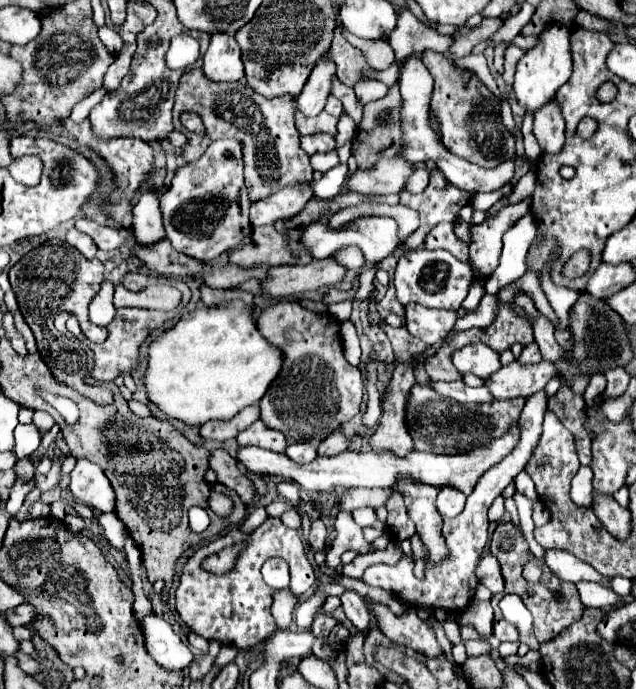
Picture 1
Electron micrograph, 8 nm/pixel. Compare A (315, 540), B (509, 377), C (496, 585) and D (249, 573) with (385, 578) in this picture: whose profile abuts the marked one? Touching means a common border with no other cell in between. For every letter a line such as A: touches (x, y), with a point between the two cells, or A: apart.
A: apart
B: touches (534, 392)
C: touches (476, 567)
D: apart

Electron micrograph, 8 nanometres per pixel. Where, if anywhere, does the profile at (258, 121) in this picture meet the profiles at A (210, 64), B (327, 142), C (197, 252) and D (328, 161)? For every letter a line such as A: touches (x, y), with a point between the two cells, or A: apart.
A: touches (216, 82)
B: touches (301, 147)
C: touches (242, 161)
D: touches (310, 164)

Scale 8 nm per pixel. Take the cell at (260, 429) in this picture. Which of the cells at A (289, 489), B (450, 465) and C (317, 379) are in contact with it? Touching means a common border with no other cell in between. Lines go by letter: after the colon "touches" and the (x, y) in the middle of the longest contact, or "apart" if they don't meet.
A: apart
B: touches (264, 448)
C: touches (274, 429)

